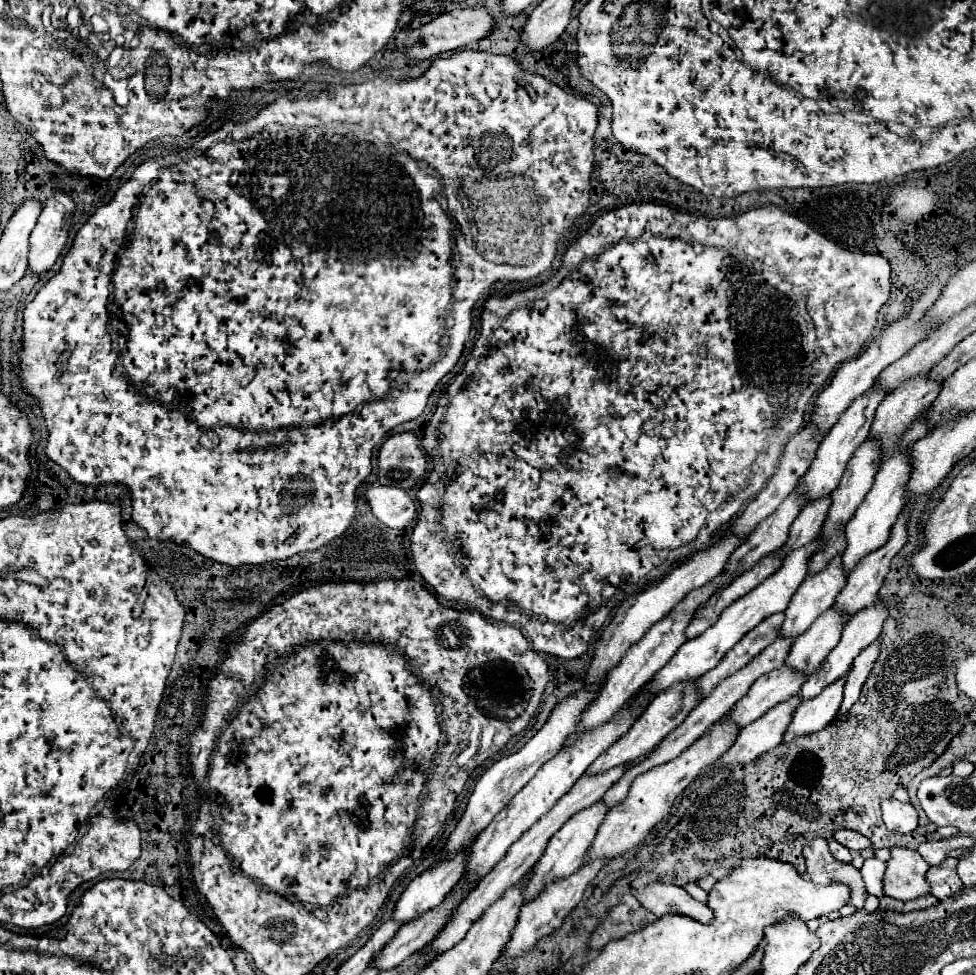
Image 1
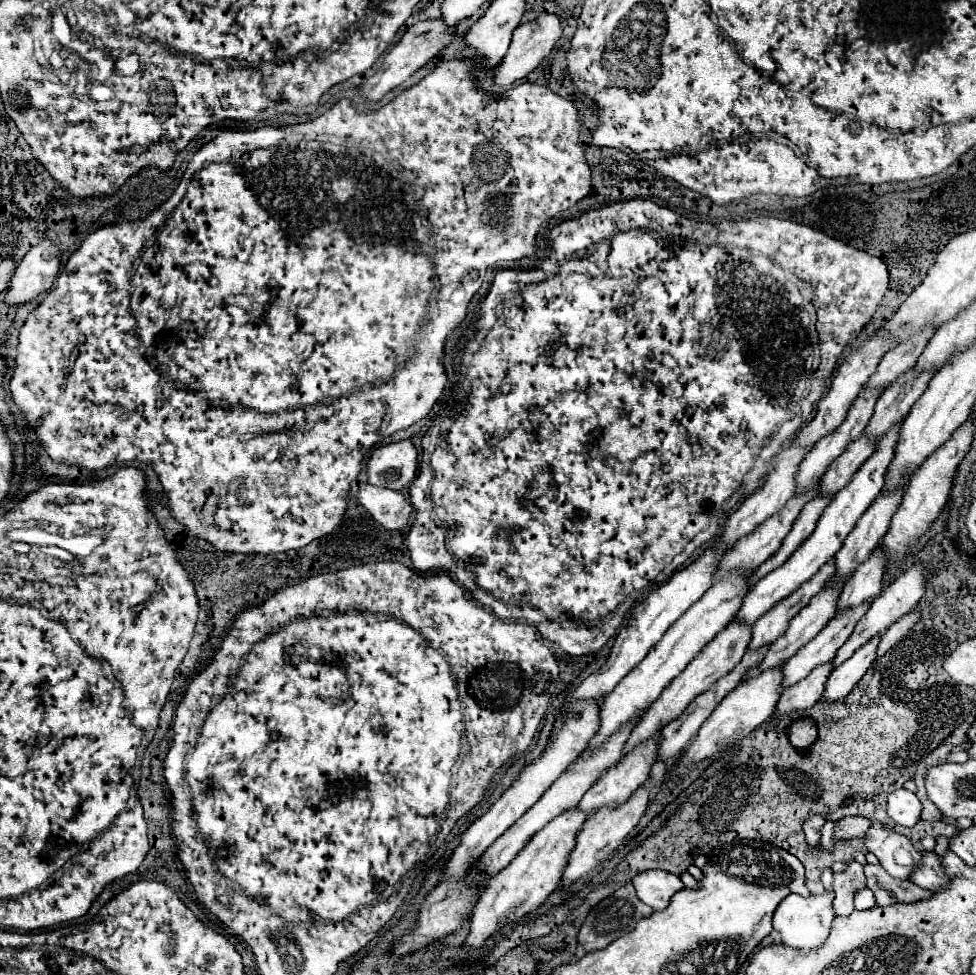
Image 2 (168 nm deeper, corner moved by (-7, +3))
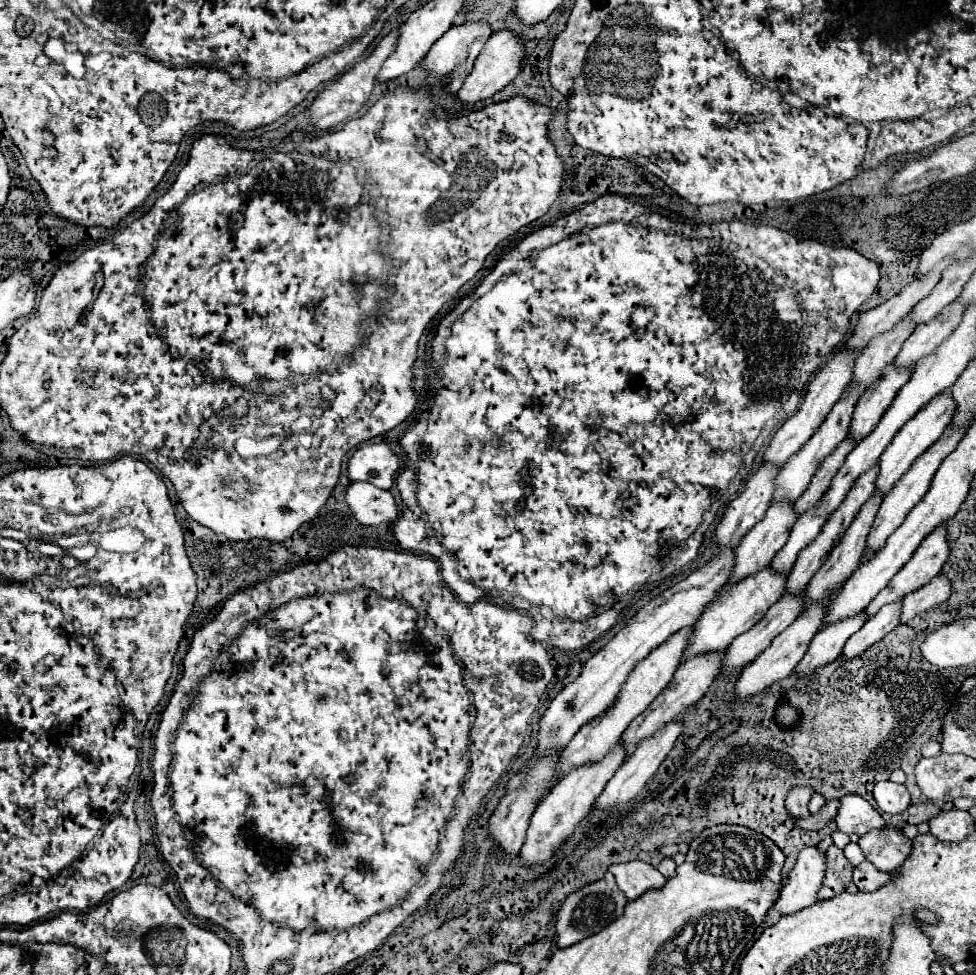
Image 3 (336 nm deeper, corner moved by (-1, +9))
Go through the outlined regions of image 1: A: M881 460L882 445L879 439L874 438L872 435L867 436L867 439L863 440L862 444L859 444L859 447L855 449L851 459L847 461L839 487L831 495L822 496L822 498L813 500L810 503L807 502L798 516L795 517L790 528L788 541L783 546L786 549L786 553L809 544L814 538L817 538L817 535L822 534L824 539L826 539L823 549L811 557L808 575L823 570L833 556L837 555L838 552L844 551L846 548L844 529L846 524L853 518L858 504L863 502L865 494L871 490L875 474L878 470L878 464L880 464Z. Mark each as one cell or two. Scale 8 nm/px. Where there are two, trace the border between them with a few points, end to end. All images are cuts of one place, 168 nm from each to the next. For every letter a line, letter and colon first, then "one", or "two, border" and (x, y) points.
A: two, border (831, 495), (831, 503), (822, 523), (821, 533)

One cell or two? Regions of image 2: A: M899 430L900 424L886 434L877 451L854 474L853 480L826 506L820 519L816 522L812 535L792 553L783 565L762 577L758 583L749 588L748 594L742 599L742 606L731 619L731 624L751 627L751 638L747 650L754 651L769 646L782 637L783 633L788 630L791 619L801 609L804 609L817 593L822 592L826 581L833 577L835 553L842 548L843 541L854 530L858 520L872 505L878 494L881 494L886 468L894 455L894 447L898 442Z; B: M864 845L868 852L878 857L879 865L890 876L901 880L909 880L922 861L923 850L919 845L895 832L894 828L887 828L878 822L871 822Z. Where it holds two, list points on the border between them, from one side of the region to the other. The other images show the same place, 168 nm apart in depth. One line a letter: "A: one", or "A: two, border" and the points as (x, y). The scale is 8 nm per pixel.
A: two, border (832, 558), (799, 588), (778, 602), (750, 626)
B: one

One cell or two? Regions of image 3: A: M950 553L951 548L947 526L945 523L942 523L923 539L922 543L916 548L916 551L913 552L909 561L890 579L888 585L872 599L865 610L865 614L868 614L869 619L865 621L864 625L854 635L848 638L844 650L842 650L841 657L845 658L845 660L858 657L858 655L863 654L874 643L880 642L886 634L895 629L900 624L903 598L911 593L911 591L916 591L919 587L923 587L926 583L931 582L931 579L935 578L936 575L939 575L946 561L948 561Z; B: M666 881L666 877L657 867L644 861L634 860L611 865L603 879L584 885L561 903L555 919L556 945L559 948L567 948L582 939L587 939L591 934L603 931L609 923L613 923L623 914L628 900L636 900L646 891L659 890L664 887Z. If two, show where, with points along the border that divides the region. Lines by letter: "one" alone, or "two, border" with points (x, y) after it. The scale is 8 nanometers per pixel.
A: two, border (901, 600), (887, 602), (869, 618)
B: two, border (608, 872), (613, 876), (619, 890), (629, 899)

